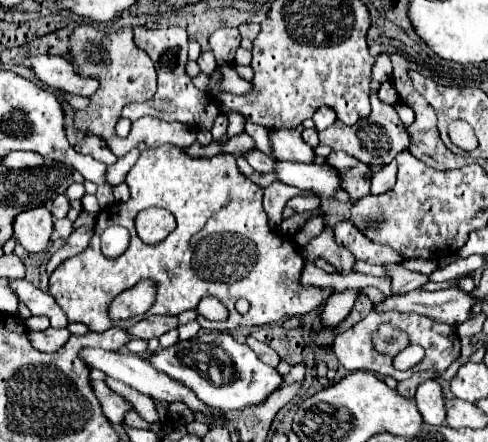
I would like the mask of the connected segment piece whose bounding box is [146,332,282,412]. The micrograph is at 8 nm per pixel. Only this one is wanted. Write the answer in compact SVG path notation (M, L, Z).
M210 332L210 334L202 334L186 342L176 342L170 348L152 352L146 360L156 370L188 386L206 406L212 406L222 412L242 410L246 406L260 404L282 382L282 376L272 366L266 366L250 350L248 344L236 342L226 332Z

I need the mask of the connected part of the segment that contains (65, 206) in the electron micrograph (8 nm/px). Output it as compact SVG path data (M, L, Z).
M58 196L54 202L52 202L52 216L54 218L64 218L70 210L70 204L66 200L66 196Z

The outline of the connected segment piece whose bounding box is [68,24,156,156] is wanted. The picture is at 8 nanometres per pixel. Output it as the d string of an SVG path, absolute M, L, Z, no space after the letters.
M80 24L68 36L68 56L76 72L100 82L96 94L90 96L90 104L84 110L76 110L74 126L80 134L96 134L106 140L108 148L116 156L124 156L138 142L122 142L116 136L114 126L122 114L122 108L130 102L146 102L156 92L156 70L148 54L140 50L132 40L132 28L120 28L116 32L104 32L92 24Z

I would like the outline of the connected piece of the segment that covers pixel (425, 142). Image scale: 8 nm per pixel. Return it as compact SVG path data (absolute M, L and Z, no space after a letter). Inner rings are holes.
M392 54L390 56L392 58L392 66L394 66L394 74L392 74L392 84L396 86L396 90L398 90L398 96L400 96L400 100L404 102L404 104L408 104L414 112L416 112L416 120L414 120L414 124L410 124L408 126L408 132L410 132L410 138L412 138L412 144L410 144L410 152L418 158L418 160L422 160L426 166L430 166L430 168L436 168L436 170L452 170L452 168L462 168L464 164L466 164L466 160L464 158L458 158L458 156L454 156L444 144L442 144L442 140L438 138L438 130L436 130L436 114L434 114L434 110L432 110L432 106L428 106L428 102L416 92L416 88L412 86L412 80L410 80L410 76L408 76L408 70L413 69L418 72L424 73L426 72L424 66L420 66L420 64L414 64L410 58L404 58L404 56L400 56L400 54Z

